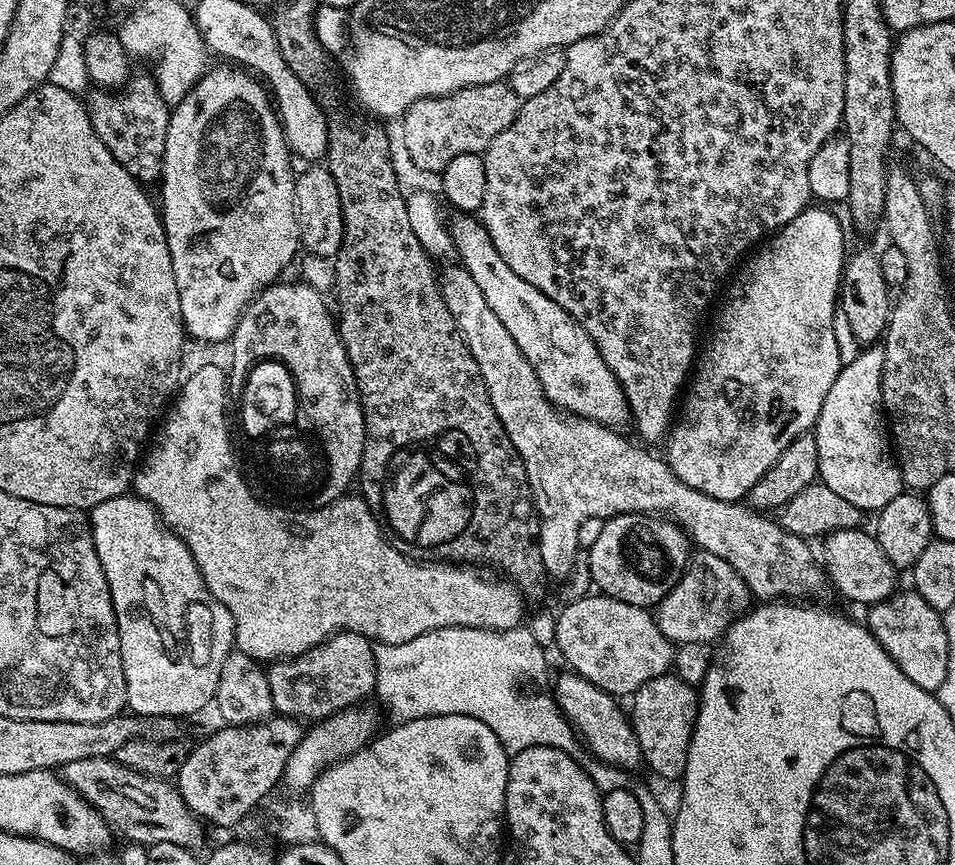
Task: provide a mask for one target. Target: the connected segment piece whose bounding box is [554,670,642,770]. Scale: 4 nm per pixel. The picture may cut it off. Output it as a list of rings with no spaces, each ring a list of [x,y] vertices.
[[[564,670],[556,680],[554,699],[560,707],[560,713],[576,729],[576,735],[582,741],[583,747],[585,744],[595,759],[625,770],[641,767],[642,757],[638,738],[634,734],[631,719],[626,715],[625,709],[624,712],[620,709],[621,701],[617,697],[594,686],[594,682],[582,678],[577,672]]]

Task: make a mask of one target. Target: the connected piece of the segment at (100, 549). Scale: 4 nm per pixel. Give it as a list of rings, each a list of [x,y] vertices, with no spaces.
[[[125,494],[110,498],[90,510],[90,527],[102,574],[110,586],[110,598],[118,622],[122,650],[122,674],[126,678],[129,713],[145,718],[192,716],[216,699],[222,662],[234,651],[234,618],[218,598],[210,594],[194,562],[192,551],[160,519],[159,512],[141,496]]]

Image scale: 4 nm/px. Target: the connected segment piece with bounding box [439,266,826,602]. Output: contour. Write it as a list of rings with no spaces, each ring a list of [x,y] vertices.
[[[462,266],[448,268],[439,273],[442,298],[446,298],[446,306],[470,350],[474,354],[474,362],[478,362],[478,370],[482,370],[482,378],[486,382],[486,390],[490,394],[490,402],[514,446],[514,450],[524,463],[528,475],[528,487],[532,494],[534,511],[540,521],[540,549],[542,550],[542,566],[549,577],[568,576],[576,564],[576,552],[581,551],[578,542],[578,529],[582,522],[589,518],[621,516],[623,512],[642,512],[658,517],[667,517],[679,526],[689,541],[699,551],[709,552],[734,566],[748,586],[749,593],[760,602],[780,602],[787,598],[796,602],[801,598],[816,598],[826,588],[826,572],[821,561],[812,553],[807,539],[798,534],[790,534],[775,519],[753,510],[747,503],[710,498],[710,494],[702,494],[702,490],[694,490],[694,486],[686,486],[682,478],[678,478],[668,467],[667,459],[651,456],[639,443],[631,444],[619,431],[607,428],[593,420],[581,416],[570,416],[554,407],[542,390],[542,382],[538,382],[538,374],[534,374],[534,366],[526,362],[526,354],[518,350],[518,342],[510,338],[510,330],[502,326],[498,314],[490,310],[482,290],[478,290],[478,282],[470,278],[470,274]]]

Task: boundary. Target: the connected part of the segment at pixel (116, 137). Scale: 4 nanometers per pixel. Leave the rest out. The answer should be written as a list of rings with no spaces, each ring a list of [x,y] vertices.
[[[133,75],[128,83],[119,90],[92,90],[94,92],[86,96],[88,117],[102,142],[106,142],[106,150],[122,162],[122,166],[133,178],[145,186],[155,185],[161,179],[164,171],[164,151],[166,150],[166,134],[168,133],[168,118],[170,106],[162,98],[160,87],[156,85],[151,75]]]

